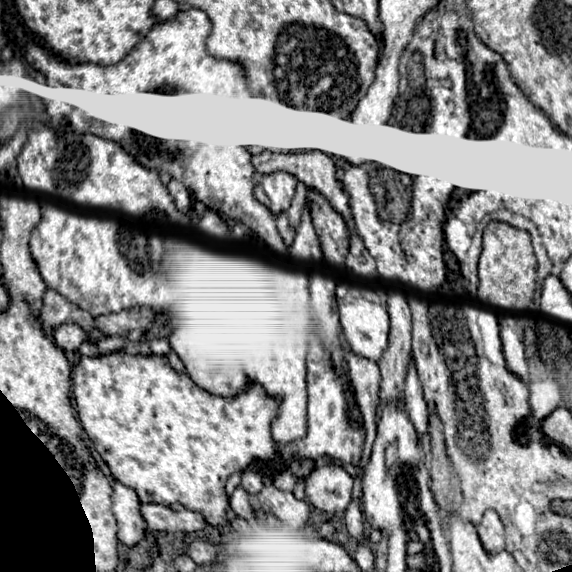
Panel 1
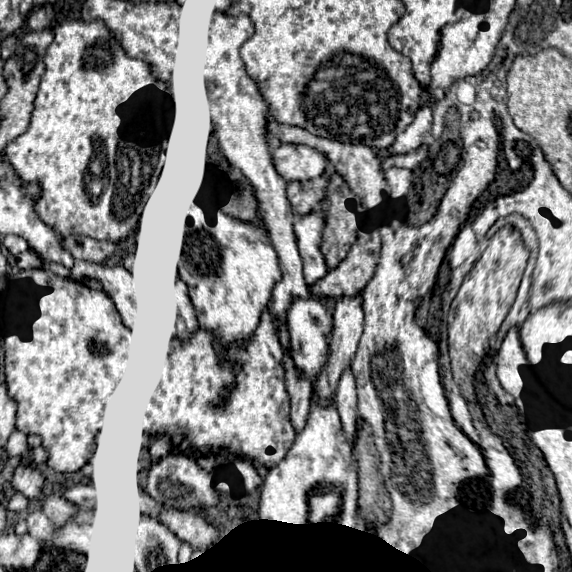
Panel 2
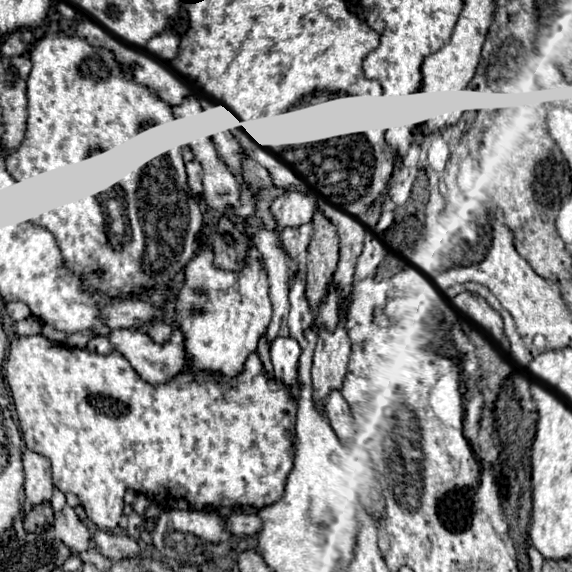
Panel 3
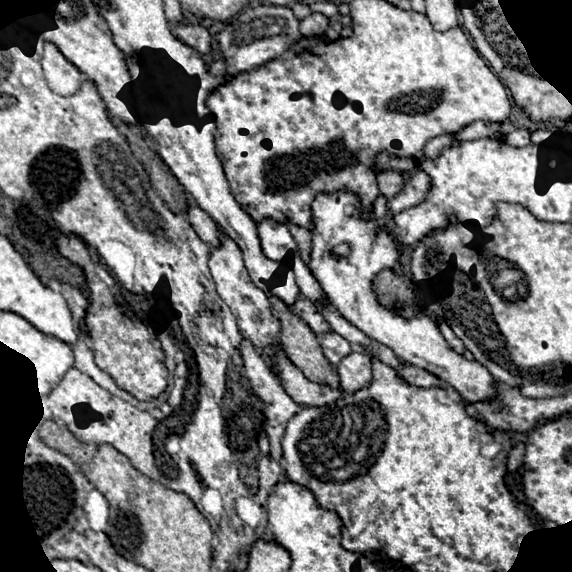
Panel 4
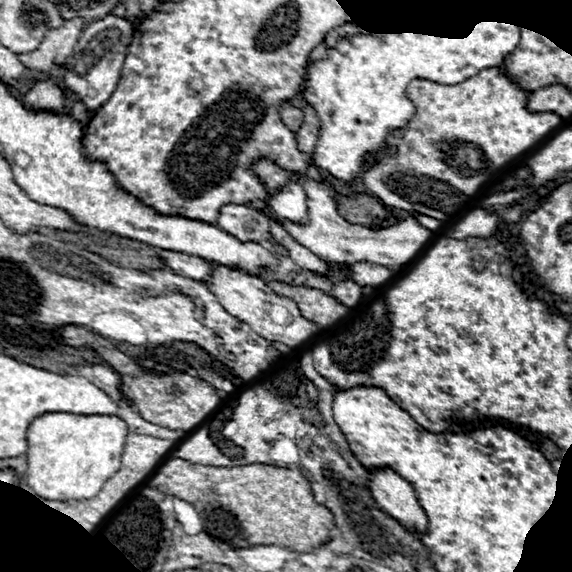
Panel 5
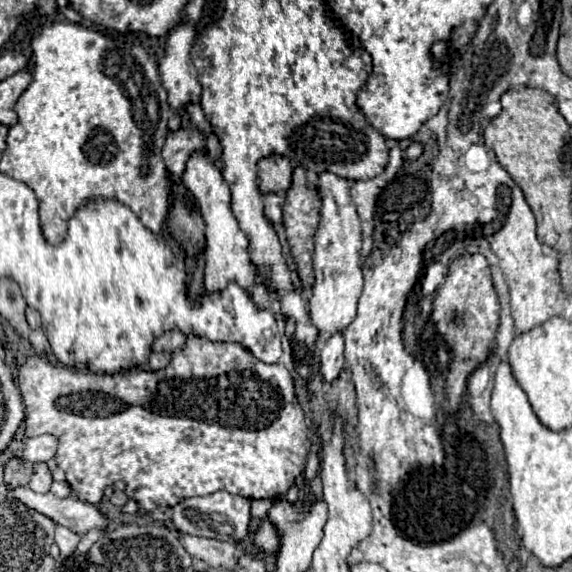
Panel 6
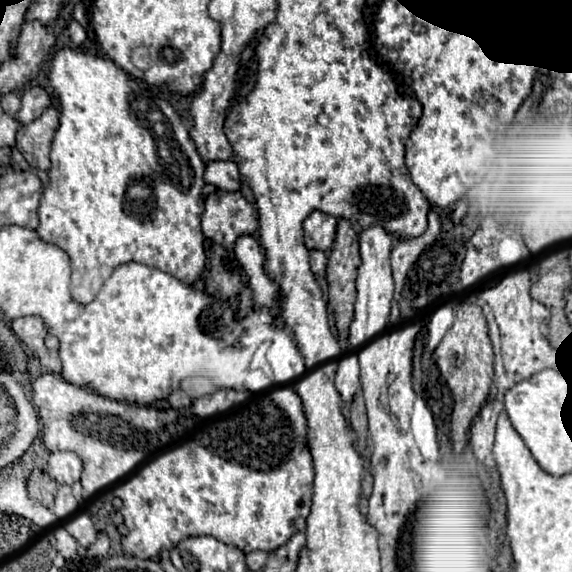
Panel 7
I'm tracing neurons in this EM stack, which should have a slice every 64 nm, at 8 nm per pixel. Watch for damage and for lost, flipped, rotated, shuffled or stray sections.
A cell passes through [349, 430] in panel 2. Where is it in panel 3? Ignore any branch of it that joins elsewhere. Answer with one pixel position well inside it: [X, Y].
[336, 408]

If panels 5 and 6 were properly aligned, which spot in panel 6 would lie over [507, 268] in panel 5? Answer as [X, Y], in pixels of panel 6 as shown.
[208, 29]

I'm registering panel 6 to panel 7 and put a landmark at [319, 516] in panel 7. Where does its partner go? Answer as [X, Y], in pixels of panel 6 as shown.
[312, 467]

